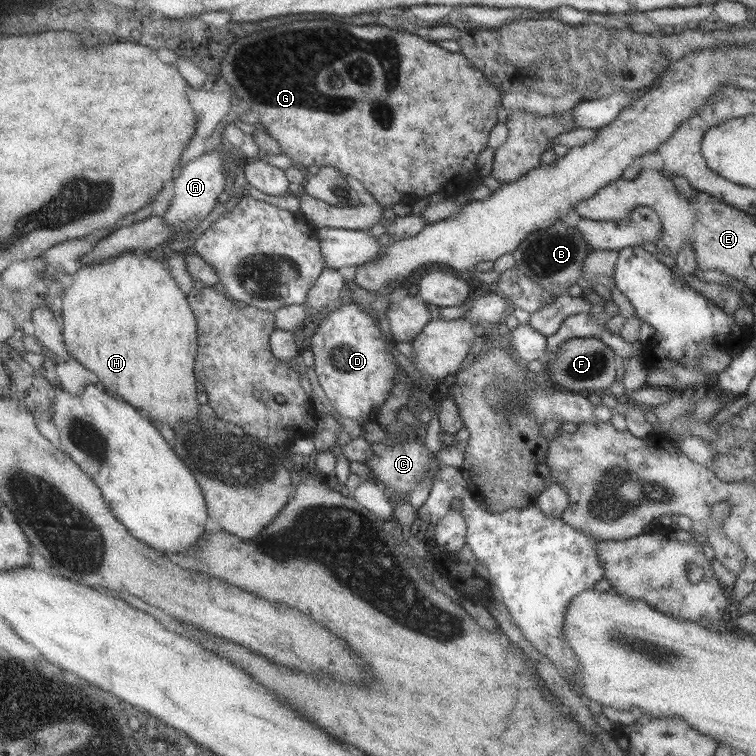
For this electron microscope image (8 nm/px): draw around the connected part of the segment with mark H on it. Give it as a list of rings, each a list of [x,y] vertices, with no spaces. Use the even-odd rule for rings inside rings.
[[[129,251],[114,256],[114,258],[109,258],[104,262],[83,265],[70,276],[72,283],[68,288],[64,288],[64,292],[61,295],[63,329],[60,330],[63,344],[69,356],[73,357],[80,365],[85,366],[87,370],[91,370],[99,378],[99,382],[105,386],[107,393],[115,392],[119,398],[129,402],[133,408],[139,408],[139,411],[144,416],[147,416],[153,424],[163,422],[163,425],[169,424],[171,428],[175,428],[175,426],[181,425],[185,420],[189,421],[191,418],[195,418],[197,416],[197,402],[195,402],[195,381],[197,380],[193,376],[193,358],[195,358],[195,350],[197,350],[195,317],[191,312],[186,295],[177,287],[177,283],[170,276],[170,273],[163,268],[163,264],[157,262],[157,260],[151,260],[148,256],[141,258],[141,256],[137,256],[137,254]]]

